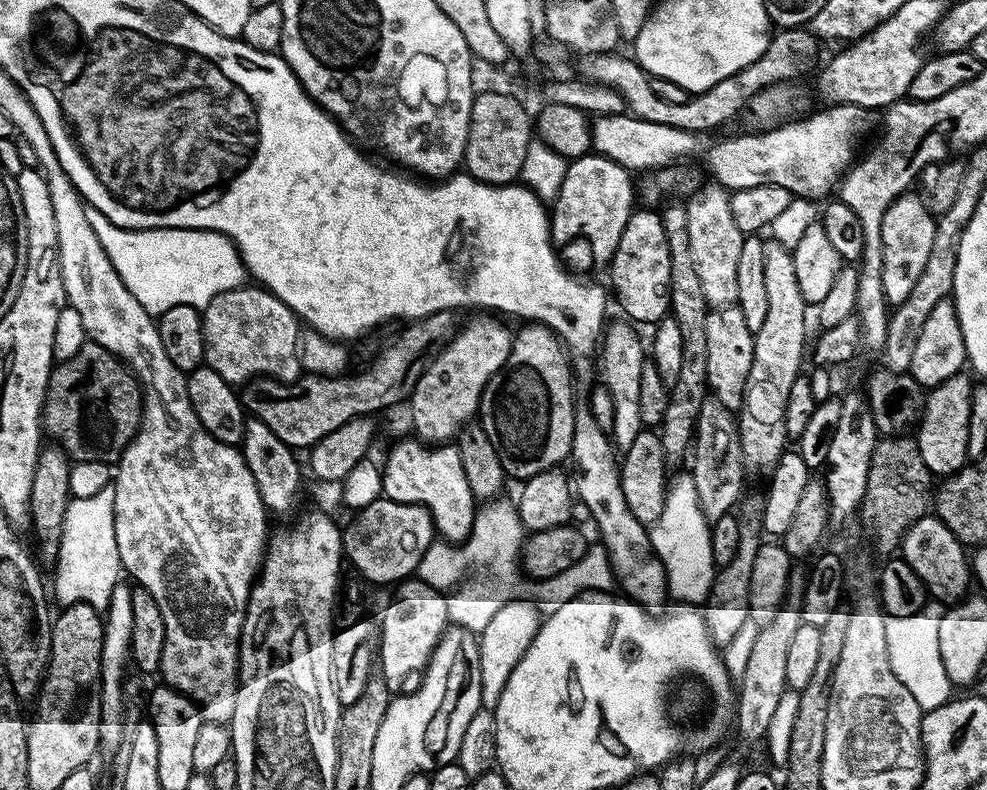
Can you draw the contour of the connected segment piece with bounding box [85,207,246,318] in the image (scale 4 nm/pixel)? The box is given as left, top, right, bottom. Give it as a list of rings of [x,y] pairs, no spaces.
[[[85,207],[86,222],[98,236],[98,242],[102,244],[102,250],[110,258],[114,270],[122,278],[126,290],[142,302],[142,306],[154,318],[158,318],[170,306],[182,306],[189,304],[195,308],[203,309],[220,292],[234,290],[241,287],[246,280],[246,269],[240,261],[240,252],[236,245],[223,236],[221,232],[205,232],[203,228],[119,228],[112,224],[106,214],[98,210]]]

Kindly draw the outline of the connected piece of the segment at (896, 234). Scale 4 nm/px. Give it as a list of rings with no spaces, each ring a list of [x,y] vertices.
[[[913,194],[899,196],[890,208],[886,210],[886,218],[882,218],[882,286],[888,299],[889,305],[895,306],[906,302],[910,290],[914,290],[918,277],[926,267],[930,258],[930,249],[934,247],[934,230],[936,229],[937,217],[928,210],[928,205],[923,199],[920,200]]]

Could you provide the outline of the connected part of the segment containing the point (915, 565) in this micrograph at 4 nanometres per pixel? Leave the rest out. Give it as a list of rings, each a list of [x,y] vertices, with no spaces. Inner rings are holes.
[[[926,514],[918,518],[904,531],[898,549],[899,555],[918,574],[924,583],[924,591],[936,600],[945,600],[951,606],[967,597],[968,589],[968,556],[965,545],[934,514]]]

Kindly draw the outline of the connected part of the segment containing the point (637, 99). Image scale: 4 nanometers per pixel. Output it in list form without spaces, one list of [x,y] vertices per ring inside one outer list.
[[[807,27],[785,28],[777,31],[769,39],[766,50],[750,66],[741,72],[729,72],[721,75],[717,84],[709,86],[705,92],[689,95],[686,102],[666,102],[658,98],[648,85],[649,77],[639,63],[627,60],[624,56],[616,56],[612,52],[598,52],[587,57],[588,65],[582,73],[583,79],[594,84],[605,84],[618,94],[622,94],[624,107],[638,120],[648,124],[659,124],[662,128],[677,128],[687,132],[709,134],[715,128],[720,128],[731,116],[749,107],[753,96],[758,95],[763,88],[772,88],[781,82],[792,82],[795,76],[804,76],[816,64],[816,47],[818,41]]]

